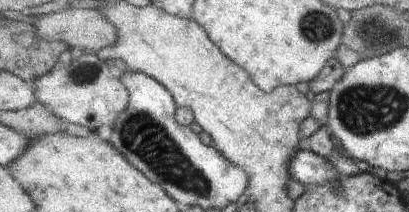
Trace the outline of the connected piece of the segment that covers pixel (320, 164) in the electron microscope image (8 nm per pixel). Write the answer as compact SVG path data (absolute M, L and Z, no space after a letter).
M300 148L289 163L289 173L292 173L293 180L304 185L323 185L338 181L340 175L333 163L305 148Z

